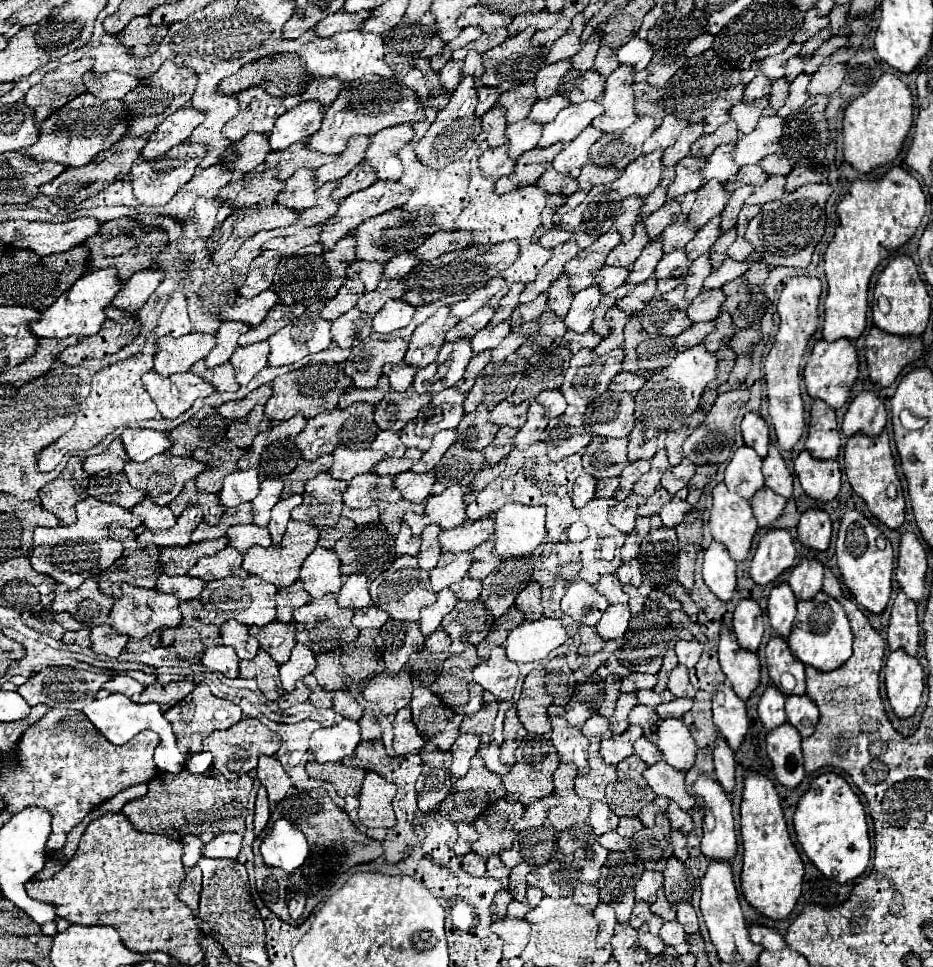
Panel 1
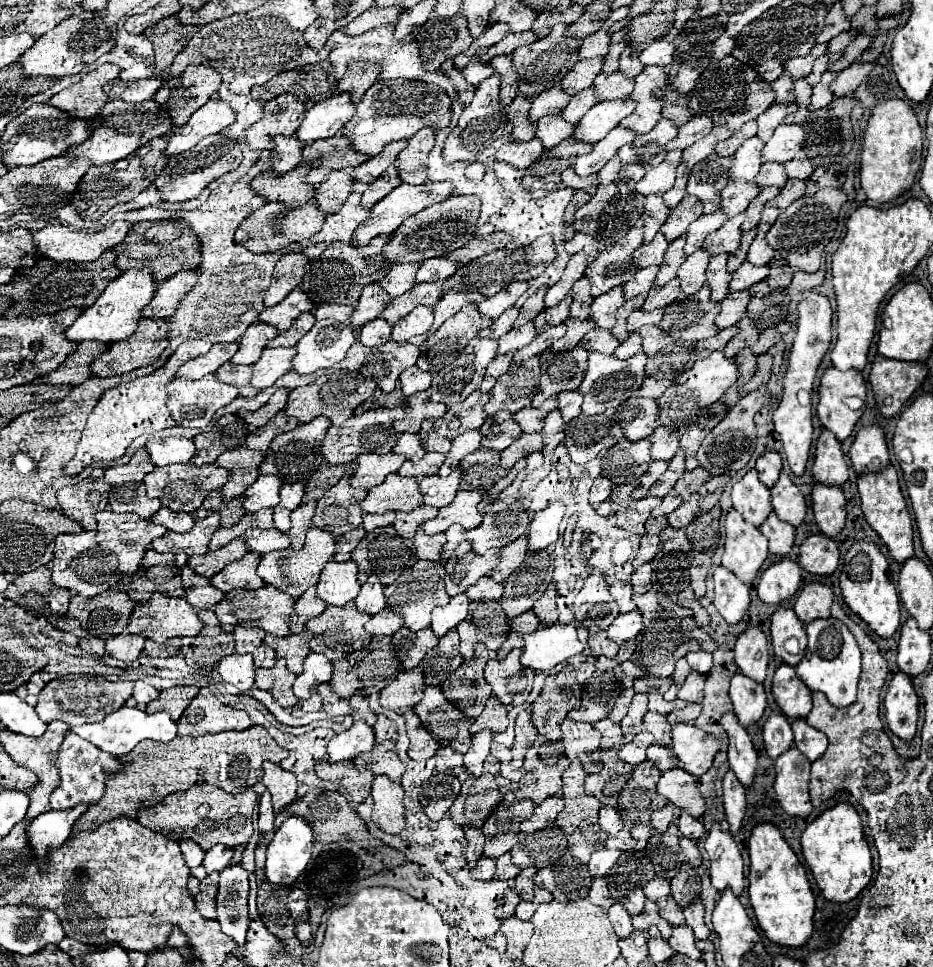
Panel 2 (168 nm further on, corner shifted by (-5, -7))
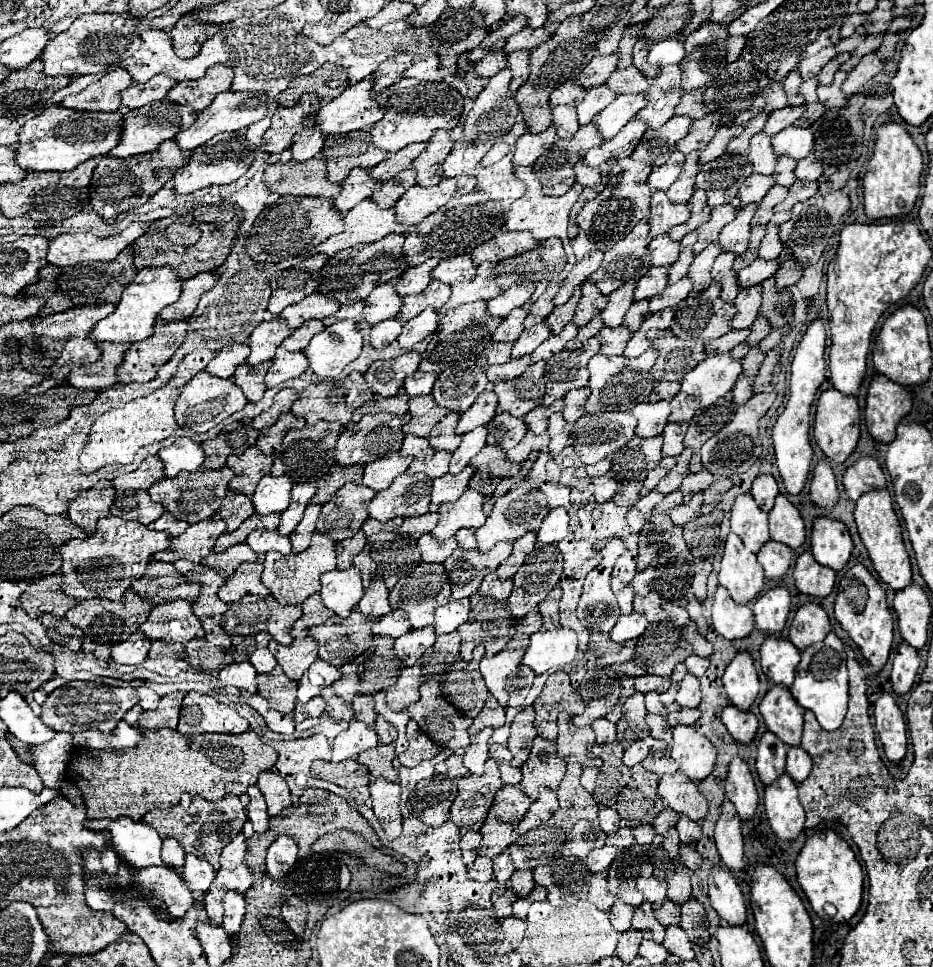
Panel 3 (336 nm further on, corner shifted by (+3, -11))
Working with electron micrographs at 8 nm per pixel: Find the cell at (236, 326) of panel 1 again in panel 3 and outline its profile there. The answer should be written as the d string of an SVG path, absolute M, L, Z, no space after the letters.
M271 318L271 320L263 320L253 334L249 336L247 344L251 346L251 354L247 356L247 366L257 366L261 362L267 362L275 356L275 350L279 348L279 344L291 334L291 330L285 326L285 322L281 318Z

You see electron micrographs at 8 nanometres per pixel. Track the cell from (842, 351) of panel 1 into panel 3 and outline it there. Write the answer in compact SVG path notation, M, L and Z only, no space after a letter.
M827 388L821 392L817 402L817 412L815 412L813 436L827 458L831 458L837 464L843 464L847 460L847 456L855 450L859 440L859 420L861 416L859 416L859 404L855 396L847 396L835 388Z

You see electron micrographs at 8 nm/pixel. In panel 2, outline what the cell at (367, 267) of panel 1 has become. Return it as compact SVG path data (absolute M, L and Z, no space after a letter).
M415 262L415 264L397 264L391 268L391 272L387 274L385 280L381 280L379 284L393 296L401 296L405 292L409 292L417 282L415 282L415 274L419 270L421 262Z

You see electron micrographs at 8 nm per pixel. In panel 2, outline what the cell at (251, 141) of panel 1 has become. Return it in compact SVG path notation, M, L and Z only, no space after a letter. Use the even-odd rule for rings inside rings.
M297 136L275 138L275 150L271 152L271 168L277 172L289 172L303 160L303 148L307 146ZM279 154L279 156L277 156Z

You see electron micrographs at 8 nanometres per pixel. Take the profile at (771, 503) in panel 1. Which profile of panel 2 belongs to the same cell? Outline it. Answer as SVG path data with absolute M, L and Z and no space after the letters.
M773 512L771 518L767 518L767 522L763 522L761 532L769 540L769 552L773 556L779 556L779 558L789 556L789 552L795 544L795 528L791 528L791 524L779 522L779 518L775 518L775 512Z

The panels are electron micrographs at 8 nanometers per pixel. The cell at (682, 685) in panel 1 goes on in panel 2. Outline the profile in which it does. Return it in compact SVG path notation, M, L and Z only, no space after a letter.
M691 672L685 684L679 688L679 698L685 702L701 702L703 700L703 682L705 682L703 674Z

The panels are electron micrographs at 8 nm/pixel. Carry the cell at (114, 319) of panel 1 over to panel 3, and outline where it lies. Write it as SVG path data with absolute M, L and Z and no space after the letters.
M185 320L157 322L151 338L131 344L131 348L125 352L125 358L117 370L119 384L149 382L155 378L157 368L165 364L185 340L185 332Z

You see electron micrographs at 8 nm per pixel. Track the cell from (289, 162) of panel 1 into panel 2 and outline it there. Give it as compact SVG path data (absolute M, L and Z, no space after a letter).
M341 134L313 142L311 146L307 146L303 162L313 162L317 158L321 158L323 164L319 168L313 168L305 178L305 182L315 184L315 186L321 184L323 180L327 180L327 174L333 170L349 168L349 166L355 168L355 166L363 164L365 160L369 160L367 154L351 150L351 142L345 140L345 136L341 136Z

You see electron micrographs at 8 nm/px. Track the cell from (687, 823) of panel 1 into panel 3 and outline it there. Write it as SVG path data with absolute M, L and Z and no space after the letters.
M681 816L675 828L677 828L683 844L695 844L697 840L701 840L701 826L697 822L689 820L687 816Z

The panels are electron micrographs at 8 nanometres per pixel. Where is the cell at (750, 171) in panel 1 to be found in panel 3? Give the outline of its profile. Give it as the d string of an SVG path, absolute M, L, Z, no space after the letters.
M779 156L779 160L777 160L777 166L775 166L775 170L773 170L773 178L775 178L775 182L777 184L781 184L781 186L791 186L793 182L795 182L795 178L793 178L793 168L795 168L795 160L791 160L791 158L787 158L787 156Z

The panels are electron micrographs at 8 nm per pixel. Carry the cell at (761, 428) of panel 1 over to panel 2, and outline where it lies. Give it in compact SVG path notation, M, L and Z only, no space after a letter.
M767 450L759 460L757 460L757 474L759 474L759 480L767 486L767 488L773 488L779 480L779 474L781 474L781 456L773 450Z

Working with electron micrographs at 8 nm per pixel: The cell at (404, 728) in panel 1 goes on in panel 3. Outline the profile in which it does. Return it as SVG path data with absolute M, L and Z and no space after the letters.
M409 720L407 724L407 740L409 740L409 748L403 754L399 754L399 762L405 768L413 768L423 760L433 758L441 750L441 746L437 746L433 740L429 740L427 734L419 730L415 720Z

